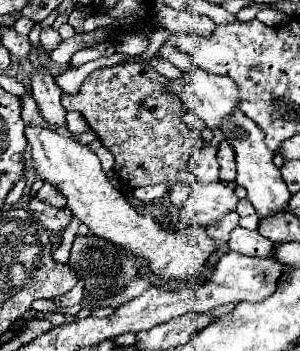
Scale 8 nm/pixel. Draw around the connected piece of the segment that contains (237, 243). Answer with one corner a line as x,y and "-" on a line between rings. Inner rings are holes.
243,227
233,229
229,239
229,249
247,257
275,257
275,247
269,239
261,237
257,231
247,231

